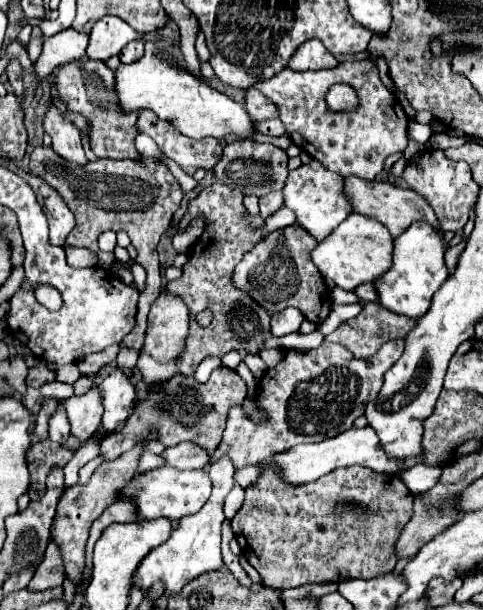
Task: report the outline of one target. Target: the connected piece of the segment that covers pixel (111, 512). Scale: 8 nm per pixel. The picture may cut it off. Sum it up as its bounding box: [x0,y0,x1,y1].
[84,500,136,580]

